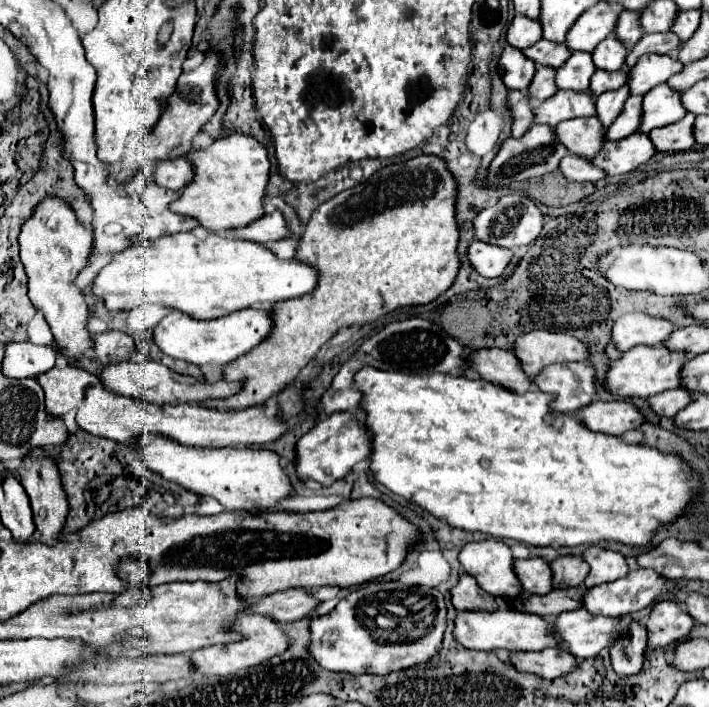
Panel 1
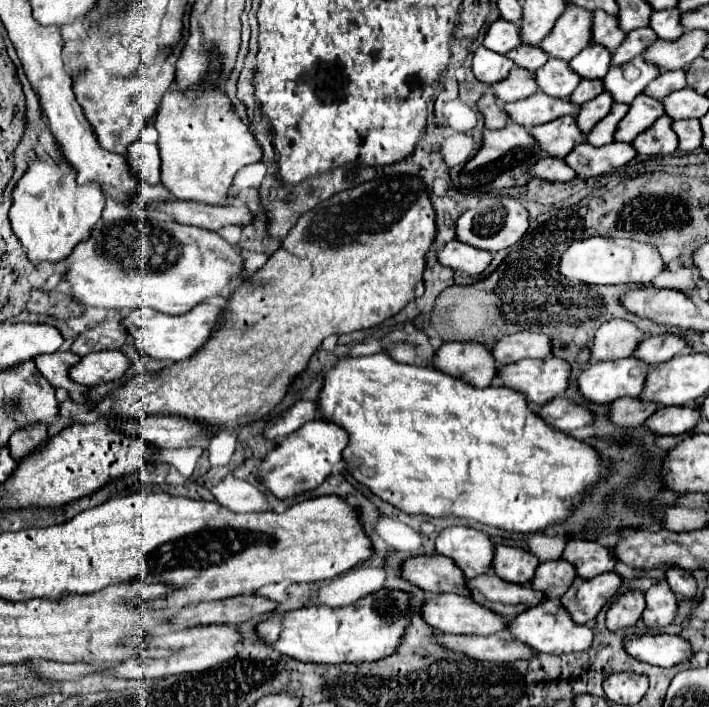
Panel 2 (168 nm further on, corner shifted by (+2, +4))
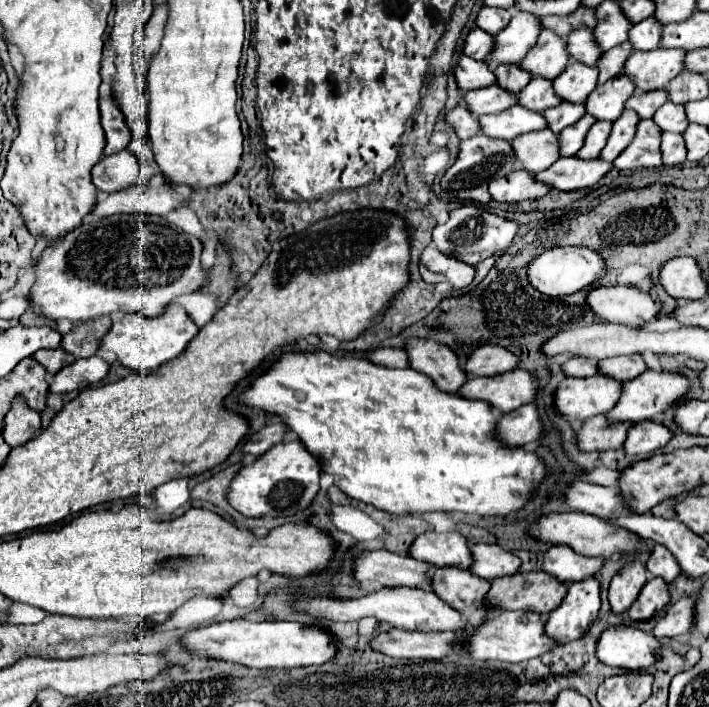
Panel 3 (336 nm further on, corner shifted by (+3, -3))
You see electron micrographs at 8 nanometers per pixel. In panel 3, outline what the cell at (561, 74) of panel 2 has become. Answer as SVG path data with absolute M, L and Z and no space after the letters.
M534 76L532 82L518 94L518 104L528 106L530 110L548 110L552 106L558 106L560 102L562 98L554 92L552 80L540 76Z

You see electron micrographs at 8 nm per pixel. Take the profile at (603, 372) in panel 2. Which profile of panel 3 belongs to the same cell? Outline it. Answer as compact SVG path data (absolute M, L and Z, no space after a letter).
M596 374L588 378L566 378L558 384L554 406L564 418L586 420L596 414L610 412L622 396L622 382Z

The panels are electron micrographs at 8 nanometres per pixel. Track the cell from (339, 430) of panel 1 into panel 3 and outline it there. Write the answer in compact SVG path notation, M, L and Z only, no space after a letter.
M300 440L280 442L262 454L254 464L244 466L230 484L230 504L244 516L288 518L306 510L320 490L322 462L308 452Z

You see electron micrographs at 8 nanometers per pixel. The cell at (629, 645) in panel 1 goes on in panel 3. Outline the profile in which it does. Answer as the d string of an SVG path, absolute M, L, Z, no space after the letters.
M634 560L634 562L628 562L620 574L616 574L612 578L612 584L610 584L610 592L608 592L608 602L610 602L610 608L612 612L618 616L618 614L626 614L628 608L636 602L640 590L644 588L644 584L648 582L648 574L646 574L646 568Z

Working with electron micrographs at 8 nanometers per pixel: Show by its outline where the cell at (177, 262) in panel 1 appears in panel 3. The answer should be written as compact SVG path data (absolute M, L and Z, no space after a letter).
M120 214L100 222L86 222L44 250L42 260L34 266L38 278L30 292L30 300L32 304L38 304L42 314L52 320L68 318L84 322L112 312L138 312L148 318L156 318L164 314L166 306L174 298L196 292L206 284L208 270L202 266L200 254L202 244L196 236L190 236L180 228L172 228L172 224L160 216L152 216L150 220L144 214Z

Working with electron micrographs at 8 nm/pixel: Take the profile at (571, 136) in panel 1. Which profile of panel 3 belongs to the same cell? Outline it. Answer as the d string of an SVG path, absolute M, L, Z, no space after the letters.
M548 128L514 138L512 148L516 150L516 158L524 164L524 168L534 174L546 170L560 158L558 134Z

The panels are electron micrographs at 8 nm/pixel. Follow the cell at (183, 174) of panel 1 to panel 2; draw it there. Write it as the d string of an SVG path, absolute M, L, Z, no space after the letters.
M143 141L131 143L127 147L125 159L133 175L139 179L139 183L159 185L161 159L159 159L159 149L155 143L143 143Z

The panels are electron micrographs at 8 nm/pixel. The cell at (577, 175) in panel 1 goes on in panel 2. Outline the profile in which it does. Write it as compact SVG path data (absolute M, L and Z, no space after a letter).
M543 157L533 167L529 167L529 175L545 181L571 181L575 179L575 173L571 167L563 163L563 159L553 159L553 157Z

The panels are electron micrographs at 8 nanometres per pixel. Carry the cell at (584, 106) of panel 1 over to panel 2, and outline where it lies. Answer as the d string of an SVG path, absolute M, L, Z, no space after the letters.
M537 91L527 99L505 105L505 113L509 115L511 123L523 125L523 127L535 127L563 115L577 115L579 107L567 99L555 99Z

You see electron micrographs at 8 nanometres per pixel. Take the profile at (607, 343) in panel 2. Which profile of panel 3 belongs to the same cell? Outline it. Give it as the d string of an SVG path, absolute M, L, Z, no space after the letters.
M574 356L562 364L566 376L576 376L576 378L586 378L598 374L598 362L596 360L586 360L582 356Z

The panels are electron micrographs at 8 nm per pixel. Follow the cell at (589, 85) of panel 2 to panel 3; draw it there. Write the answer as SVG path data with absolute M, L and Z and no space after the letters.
M562 102L556 108L548 108L544 112L544 116L548 118L548 128L556 130L556 134L560 134L566 126L574 124L576 120L580 120L586 114L584 104L574 104L574 102Z

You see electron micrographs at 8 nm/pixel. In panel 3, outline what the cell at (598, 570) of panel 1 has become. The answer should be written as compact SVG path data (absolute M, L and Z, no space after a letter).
M554 544L544 554L542 568L554 574L562 582L576 582L590 576L596 576L604 566L602 558L584 558L576 554L570 546Z

